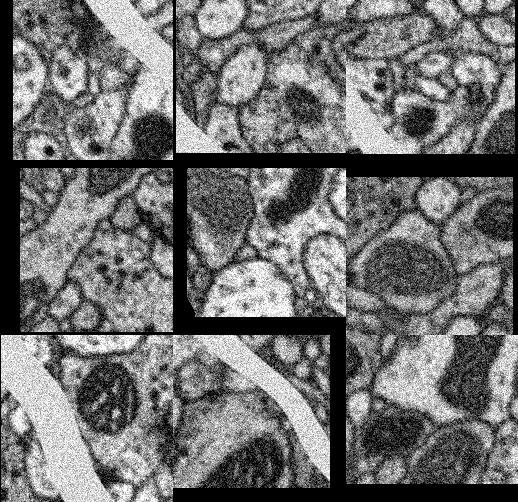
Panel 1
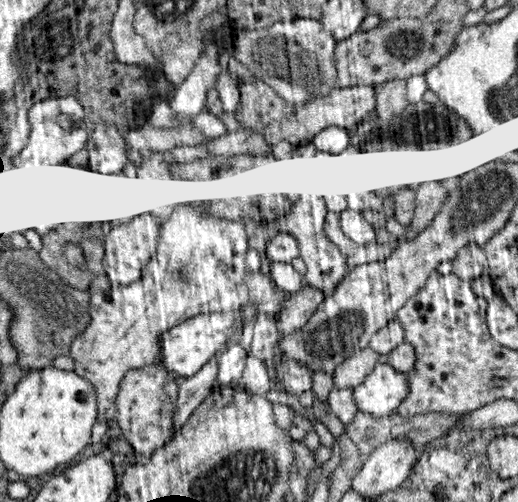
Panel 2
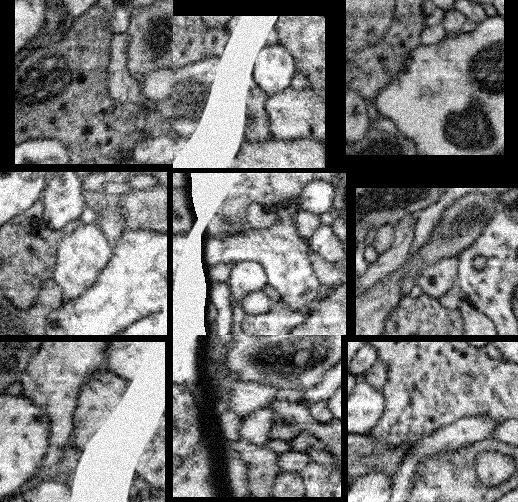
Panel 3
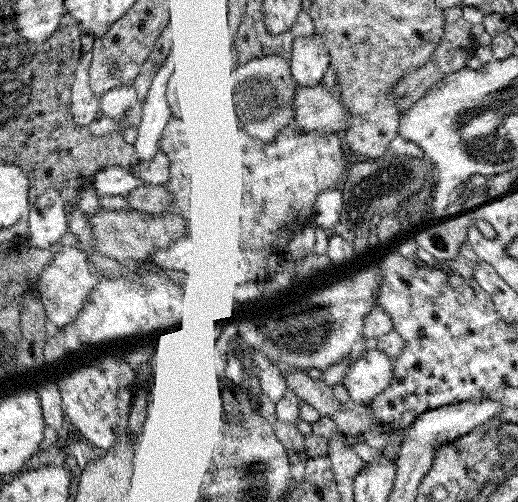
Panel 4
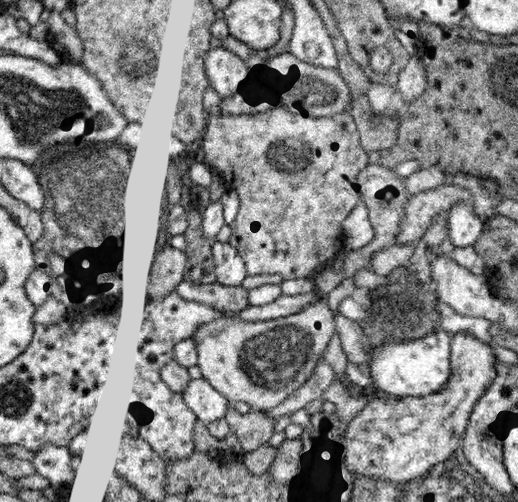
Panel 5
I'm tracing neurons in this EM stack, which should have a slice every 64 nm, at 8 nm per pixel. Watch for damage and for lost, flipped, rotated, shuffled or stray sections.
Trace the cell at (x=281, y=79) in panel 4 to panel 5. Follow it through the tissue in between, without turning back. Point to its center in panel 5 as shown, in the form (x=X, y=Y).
(x=303, y=90)

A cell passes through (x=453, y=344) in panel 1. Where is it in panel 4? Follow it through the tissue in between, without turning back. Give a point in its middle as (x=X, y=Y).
(x=491, y=122)

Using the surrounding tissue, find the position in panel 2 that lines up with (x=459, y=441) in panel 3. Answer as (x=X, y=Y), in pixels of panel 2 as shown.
(x=477, y=429)

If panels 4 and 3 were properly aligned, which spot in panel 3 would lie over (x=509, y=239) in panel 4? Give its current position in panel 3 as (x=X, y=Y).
(x=498, y=270)

